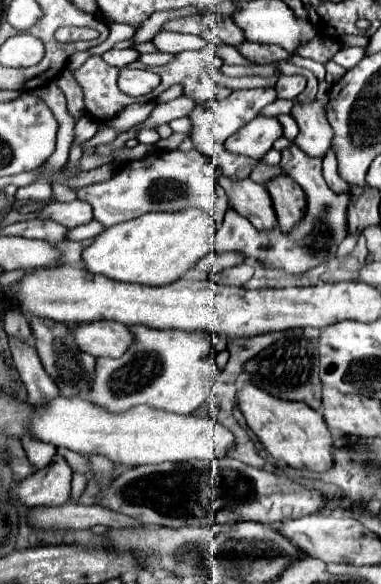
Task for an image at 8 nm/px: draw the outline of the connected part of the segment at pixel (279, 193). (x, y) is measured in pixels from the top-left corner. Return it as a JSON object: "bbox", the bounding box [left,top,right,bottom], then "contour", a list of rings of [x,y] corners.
{"bbox":[265,175,307,231],"contour":[[[279,175],[267,181],[265,187],[273,201],[279,227],[283,227],[283,231],[289,231],[303,217],[303,209],[307,205],[303,189],[289,175]]]}

